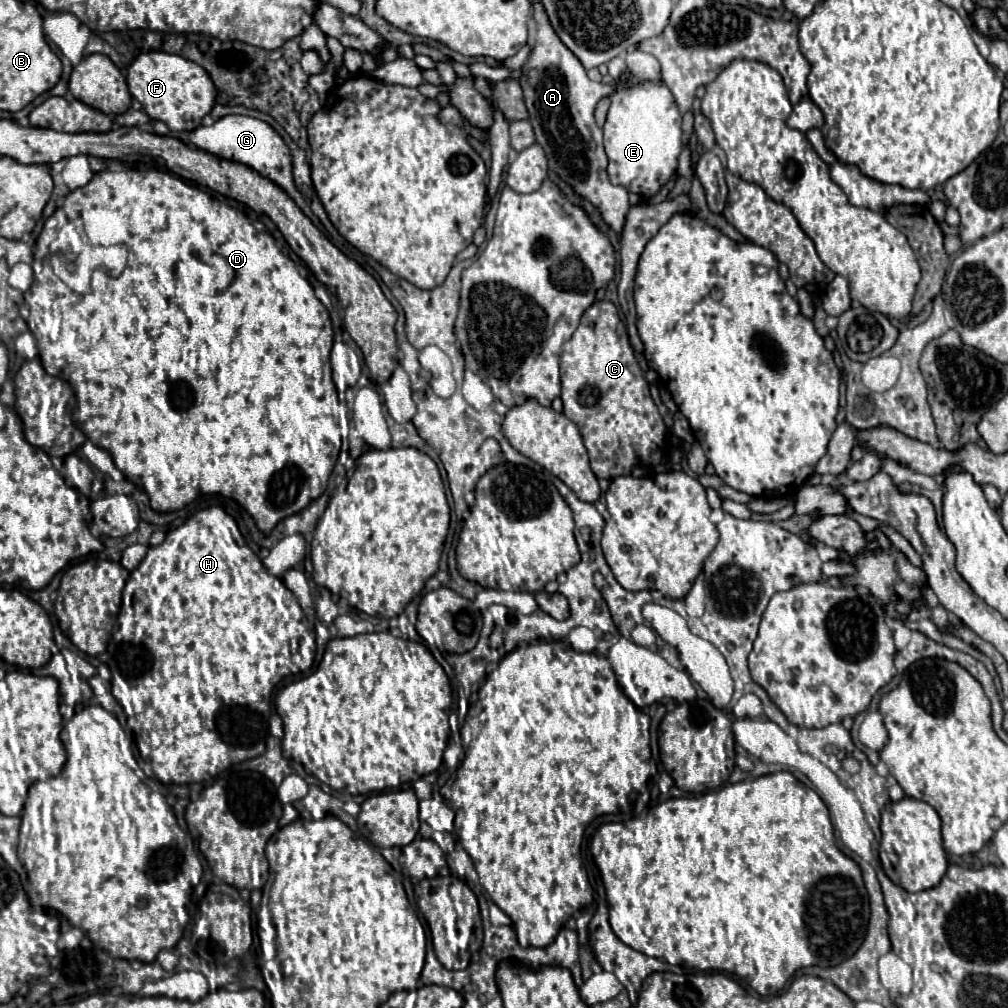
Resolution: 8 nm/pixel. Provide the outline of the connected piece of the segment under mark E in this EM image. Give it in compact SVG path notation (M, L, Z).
M663 79L617 89L611 95L611 107L603 125L603 145L609 159L607 175L611 183L643 199L657 195L677 171L677 159L683 149L681 135L681 113Z

